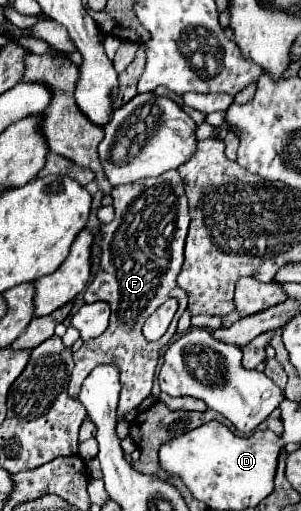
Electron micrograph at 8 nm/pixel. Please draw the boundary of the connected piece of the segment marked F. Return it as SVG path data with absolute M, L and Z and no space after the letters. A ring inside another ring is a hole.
M176 170L160 174L156 180L146 178L140 182L116 186L112 190L114 198L114 220L110 224L100 224L102 234L102 256L100 270L96 272L92 284L84 292L84 302L92 304L104 300L112 308L110 326L104 334L94 340L84 342L74 352L74 372L68 384L68 394L78 398L84 378L100 364L116 364L120 368L120 404L118 420L142 404L142 400L152 390L152 378L158 364L160 348L176 333L180 314L186 310L188 294L176 284L176 278L184 262L184 240L190 224L188 202L184 194L184 182ZM168 298L178 300L176 312L167 332L158 342L148 342L142 338L144 320L162 306Z

